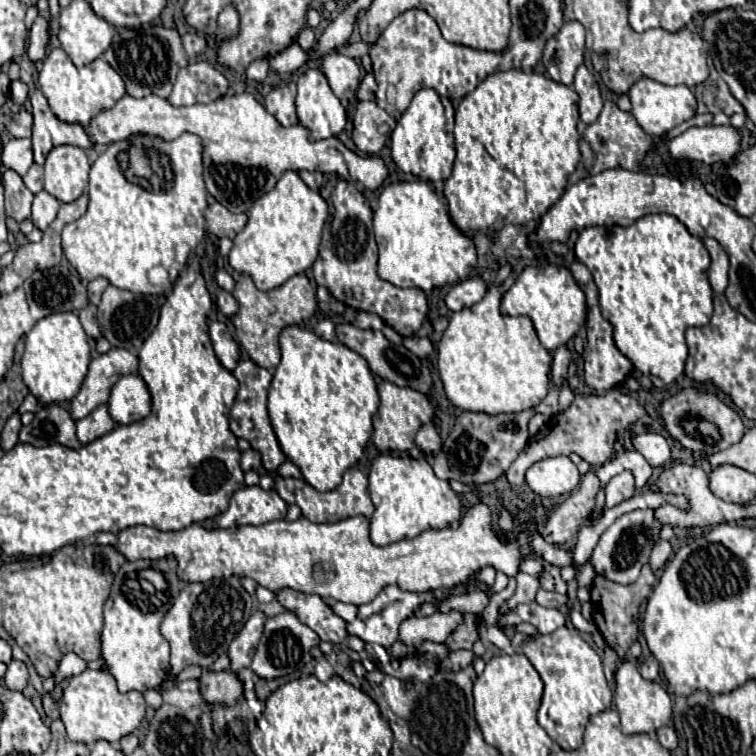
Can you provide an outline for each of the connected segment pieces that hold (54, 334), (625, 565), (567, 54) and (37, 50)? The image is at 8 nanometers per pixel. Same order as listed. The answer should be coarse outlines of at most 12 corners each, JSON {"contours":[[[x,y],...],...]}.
{"contours":[[[77,313],[25,337],[23,383],[51,405],[77,395],[91,361]],[[655,509],[621,515],[601,535],[591,565],[633,583],[661,523]],[[567,21],[543,49],[541,63],[571,85],[583,65],[585,29]],[[37,17],[27,43],[31,61],[45,59],[49,23]]]}

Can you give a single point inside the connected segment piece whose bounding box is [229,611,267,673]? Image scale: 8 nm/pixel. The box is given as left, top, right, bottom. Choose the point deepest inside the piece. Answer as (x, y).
(241, 651)

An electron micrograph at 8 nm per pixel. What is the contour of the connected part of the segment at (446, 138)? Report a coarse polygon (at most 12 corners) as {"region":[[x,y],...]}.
{"region":[[417,91],[391,133],[401,171],[449,179],[451,101]]}

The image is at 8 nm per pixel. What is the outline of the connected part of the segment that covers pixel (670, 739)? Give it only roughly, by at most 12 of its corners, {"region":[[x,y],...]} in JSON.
{"region":[[671,727],[657,731],[657,741],[665,749],[677,749],[677,735]]}

